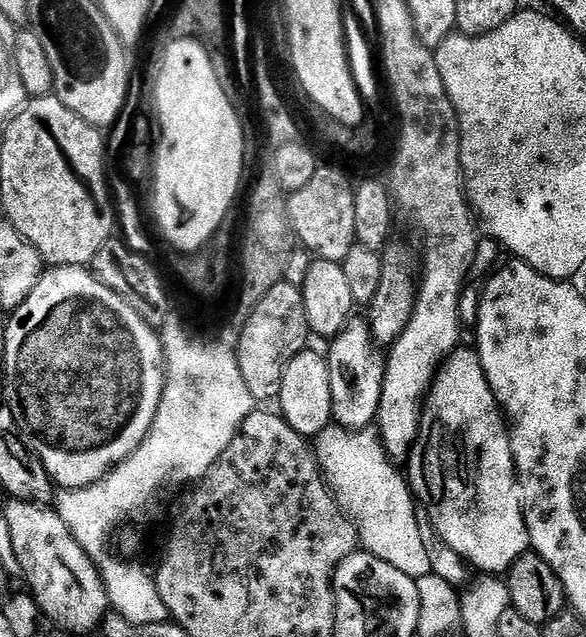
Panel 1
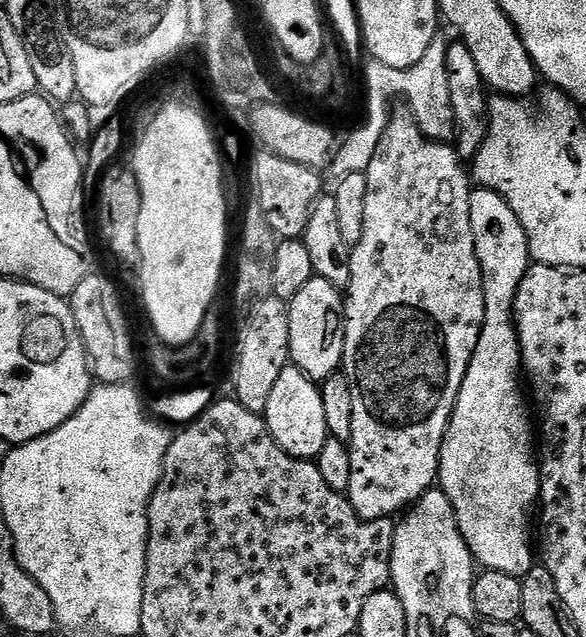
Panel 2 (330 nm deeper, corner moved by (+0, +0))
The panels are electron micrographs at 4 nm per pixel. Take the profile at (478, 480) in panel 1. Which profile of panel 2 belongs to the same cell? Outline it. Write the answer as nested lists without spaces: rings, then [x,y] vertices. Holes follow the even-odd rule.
[[[473,187],[470,224],[474,226],[476,253],[482,270],[486,318],[444,435],[444,445],[440,451],[438,484],[450,498],[460,533],[466,546],[472,551],[473,561],[481,569],[489,572],[501,572],[523,578],[534,566],[533,524],[534,509],[540,499],[540,466],[538,452],[534,447],[534,420],[533,417],[532,420],[528,417],[528,408],[524,405],[523,394],[520,393],[522,361],[520,337],[516,335],[514,313],[518,286],[522,286],[522,278],[526,278],[533,259],[526,230],[522,230],[518,214],[510,210],[502,194],[489,188]]]

